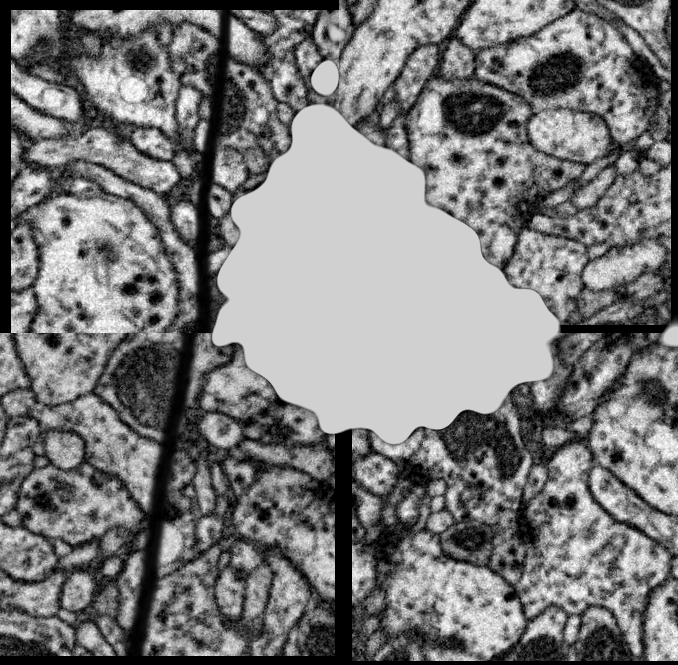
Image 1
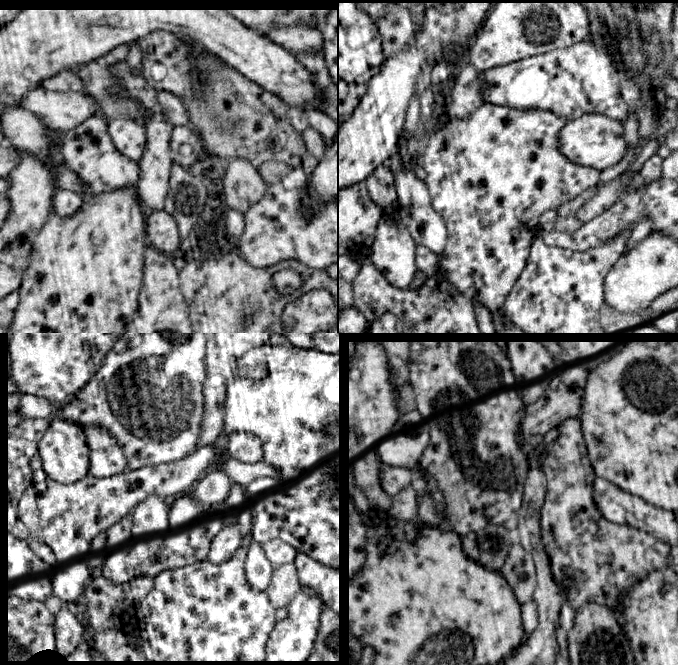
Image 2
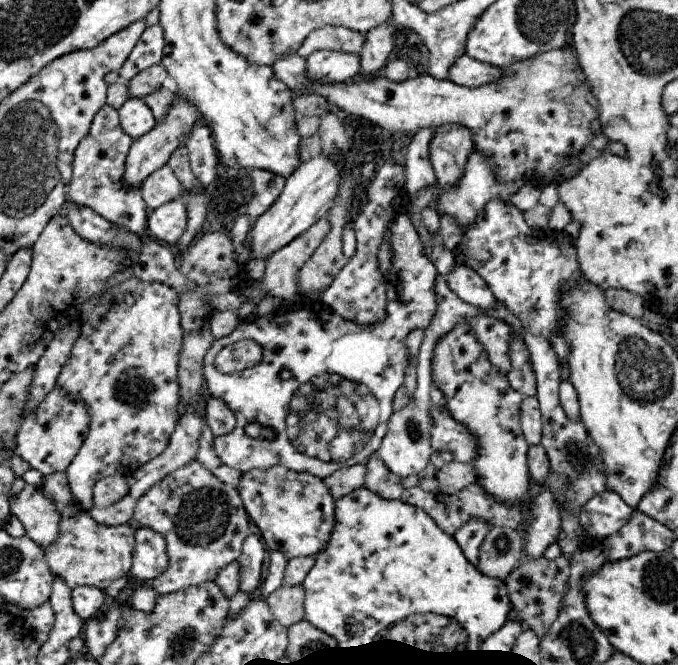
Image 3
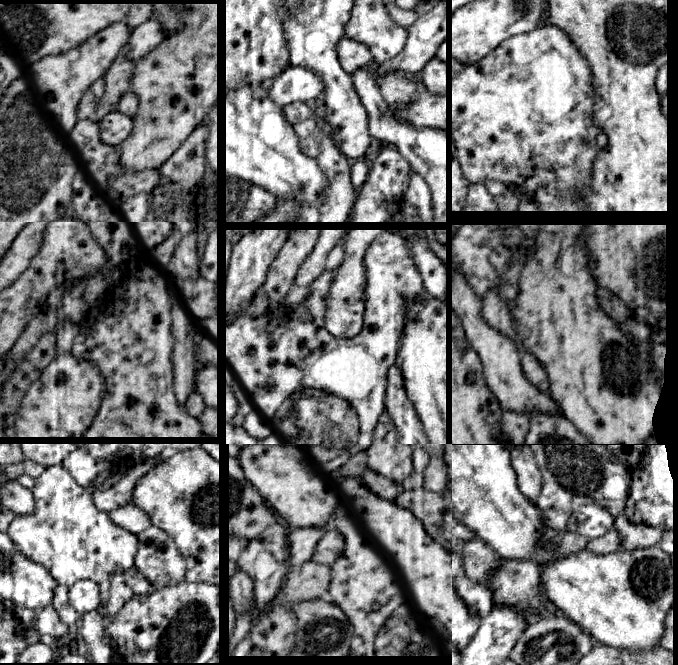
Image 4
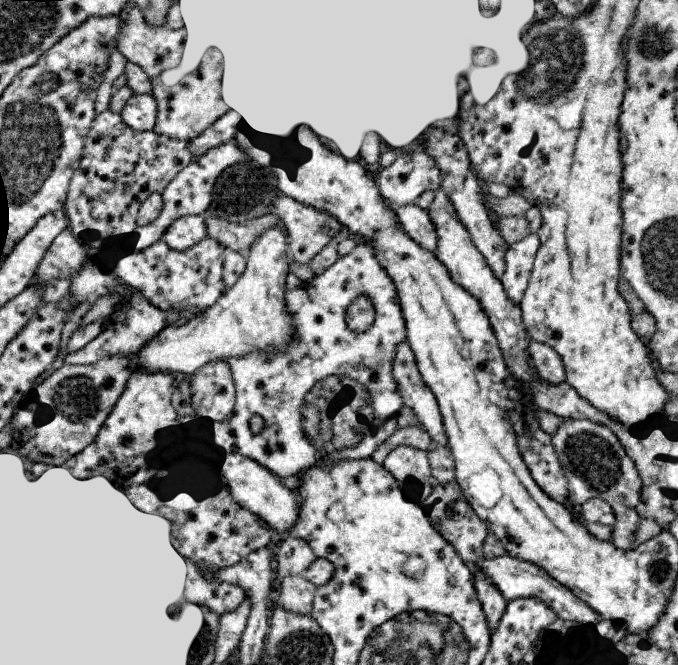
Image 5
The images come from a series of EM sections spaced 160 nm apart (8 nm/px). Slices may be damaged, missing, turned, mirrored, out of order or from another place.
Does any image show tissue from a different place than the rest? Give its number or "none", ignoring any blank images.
none

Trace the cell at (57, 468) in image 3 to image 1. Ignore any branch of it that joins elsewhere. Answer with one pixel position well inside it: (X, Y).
(65, 449)

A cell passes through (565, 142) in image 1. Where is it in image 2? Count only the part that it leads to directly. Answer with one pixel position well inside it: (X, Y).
(592, 141)

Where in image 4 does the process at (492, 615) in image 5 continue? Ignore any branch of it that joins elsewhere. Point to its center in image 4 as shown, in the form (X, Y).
(480, 601)

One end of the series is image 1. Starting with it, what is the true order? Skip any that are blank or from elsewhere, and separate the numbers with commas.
1, 2, 3, 4, 5

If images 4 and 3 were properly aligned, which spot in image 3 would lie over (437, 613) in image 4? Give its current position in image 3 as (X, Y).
(454, 610)

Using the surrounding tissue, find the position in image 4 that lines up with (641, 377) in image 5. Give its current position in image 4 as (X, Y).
(624, 383)

